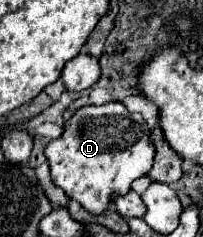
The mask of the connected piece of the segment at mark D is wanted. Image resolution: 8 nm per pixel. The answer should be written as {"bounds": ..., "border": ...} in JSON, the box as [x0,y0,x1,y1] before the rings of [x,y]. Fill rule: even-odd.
{"bounds":[44,101,154,215],"border":[[[114,101],[100,107],[82,107],[66,121],[64,133],[44,149],[52,183],[78,201],[88,213],[100,215],[114,195],[126,195],[134,179],[146,175],[154,163],[154,145],[140,113],[130,113]]]}

